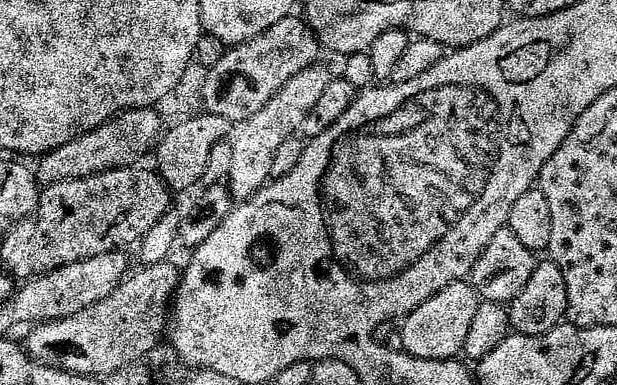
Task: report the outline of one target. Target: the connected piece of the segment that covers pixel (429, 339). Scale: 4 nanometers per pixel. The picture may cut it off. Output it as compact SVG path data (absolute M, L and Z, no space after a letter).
M460 282L445 286L429 302L425 302L413 310L402 321L402 351L411 356L426 360L454 360L462 353L465 340L469 338L469 328L473 326L473 318L477 318L477 310L481 297L475 293L471 282Z

